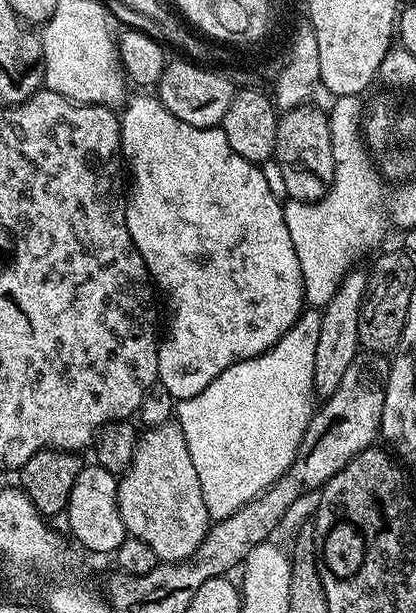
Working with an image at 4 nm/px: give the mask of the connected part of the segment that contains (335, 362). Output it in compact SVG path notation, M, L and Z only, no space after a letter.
M351 269L344 281L336 288L332 300L328 300L326 306L321 307L320 336L316 340L316 364L314 365L314 392L319 399L325 400L336 392L340 379L344 377L344 371L348 364L360 352L358 337L360 336L360 312L362 301L366 295L365 269Z

